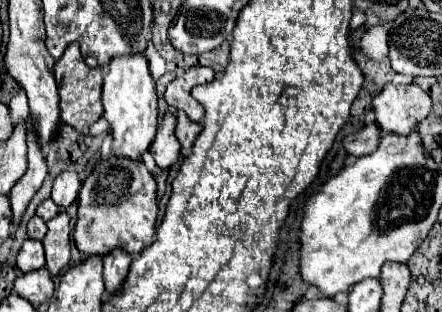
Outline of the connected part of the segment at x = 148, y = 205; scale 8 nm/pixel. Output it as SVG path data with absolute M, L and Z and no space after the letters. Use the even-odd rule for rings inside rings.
M113 160L99 164L89 178L83 182L83 188L79 192L79 218L75 226L75 246L85 256L107 256L103 258L103 280L109 294L115 294L121 290L125 276L129 272L129 264L133 254L139 254L143 248L147 248L153 242L155 236L155 222L157 222L157 184L151 172L143 164L133 164L133 160Z

